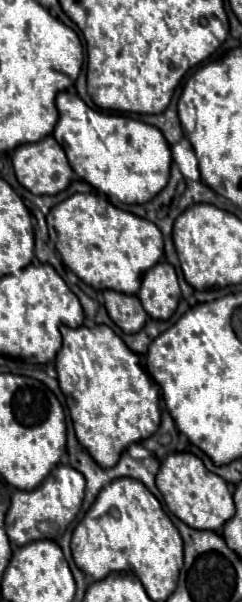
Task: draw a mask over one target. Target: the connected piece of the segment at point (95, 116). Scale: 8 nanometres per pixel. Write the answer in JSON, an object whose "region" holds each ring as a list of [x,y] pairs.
{"region":[[[60,92],[56,96],[56,108],[60,118],[52,136],[64,146],[76,176],[92,188],[122,204],[144,204],[168,184],[172,152],[156,126],[128,116],[92,110],[76,92]]]}

